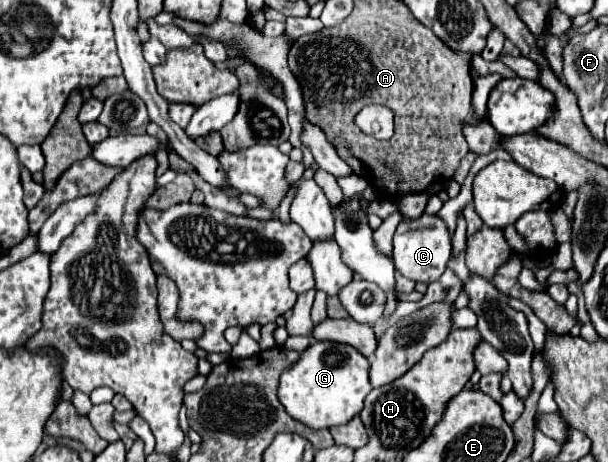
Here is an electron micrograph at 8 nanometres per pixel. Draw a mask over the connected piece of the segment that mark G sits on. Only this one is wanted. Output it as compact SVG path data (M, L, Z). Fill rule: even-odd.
M315 342L301 354L299 362L281 374L279 402L291 418L313 430L347 424L361 412L363 400L371 392L367 370L367 358L355 348L339 342Z

